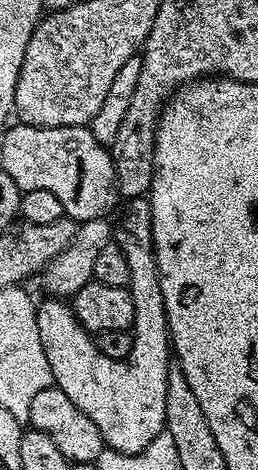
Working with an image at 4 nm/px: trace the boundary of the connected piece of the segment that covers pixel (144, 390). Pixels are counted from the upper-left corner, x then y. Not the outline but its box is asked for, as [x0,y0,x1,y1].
[37,197,173,454]

